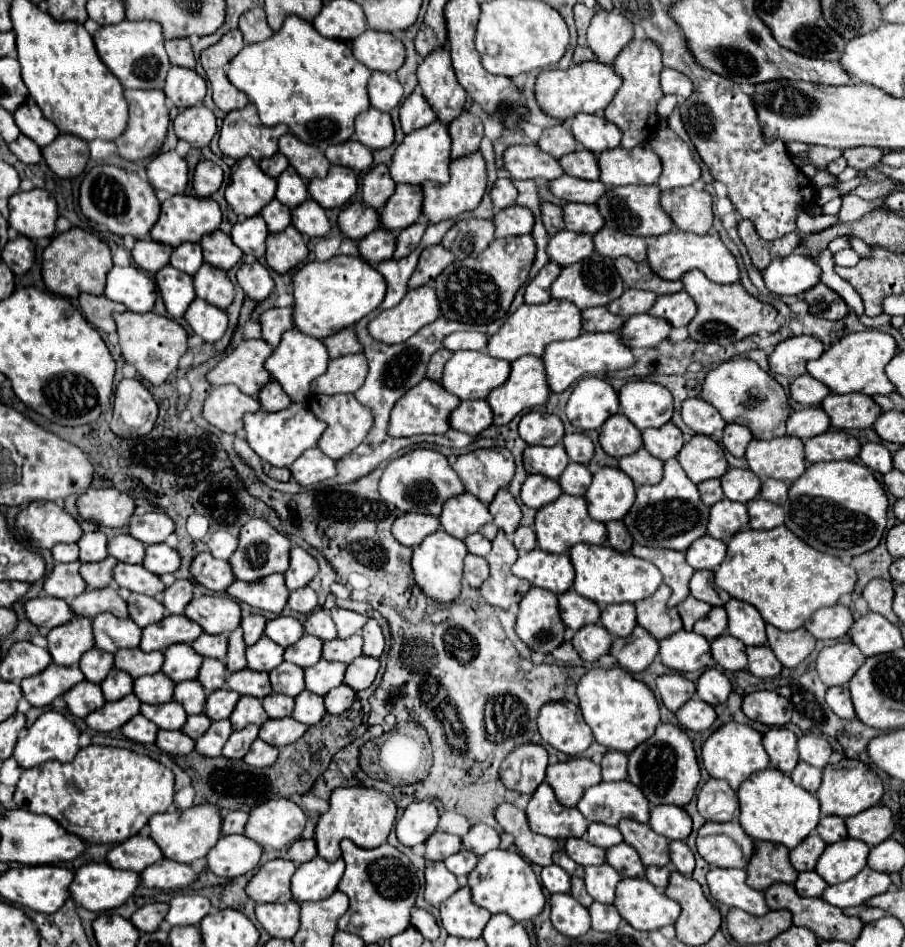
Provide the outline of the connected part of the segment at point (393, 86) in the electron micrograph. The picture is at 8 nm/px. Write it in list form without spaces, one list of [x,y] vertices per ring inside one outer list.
[[[375,71],[369,79],[369,99],[371,99],[371,105],[375,109],[381,109],[385,113],[389,113],[391,109],[395,109],[401,99],[403,99],[403,87],[401,83],[395,79],[395,75],[391,77],[389,73],[381,73],[381,71]]]

